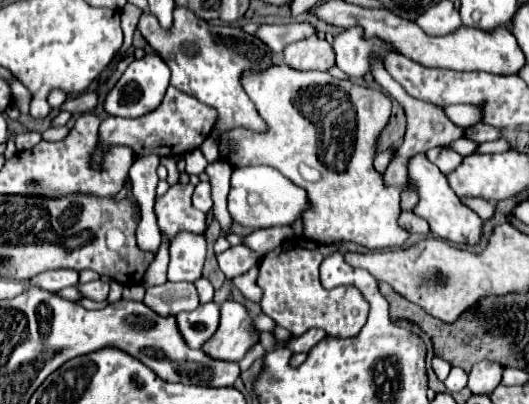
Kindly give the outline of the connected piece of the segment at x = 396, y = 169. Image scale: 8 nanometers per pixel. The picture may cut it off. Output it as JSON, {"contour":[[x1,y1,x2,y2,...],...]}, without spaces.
{"contour":[[375,65,373,69,375,69,375,71,373,71,373,79,375,79,391,97,395,97,395,99,403,105,403,109,405,109,405,113,407,113,407,133,405,133,405,141,403,141,403,145,397,149,397,155,393,157,393,161,389,163,389,167,387,167,387,171,385,171,385,181,391,183,391,185,401,187,403,181,407,181,407,159,411,159,415,153,425,153,425,151,431,149,431,147,439,147,439,145,447,145,447,143,451,143,451,141,463,139,463,137,465,137,465,129,459,127,459,125,453,125,441,107,431,103,417,101,417,99,413,99,411,95,407,95,405,89,403,89,397,81,391,79,391,75,385,71,385,67,377,67,377,65]]}

